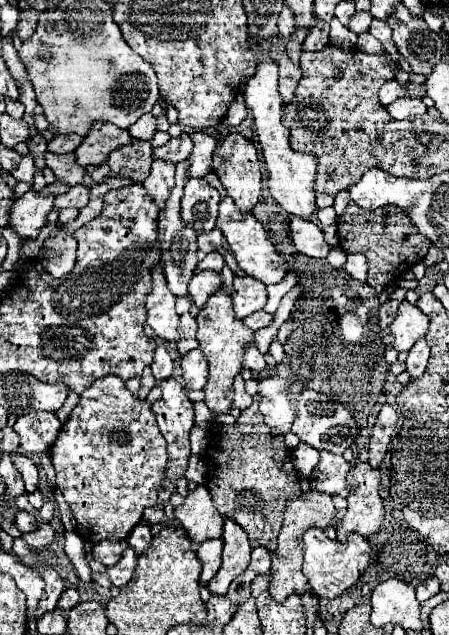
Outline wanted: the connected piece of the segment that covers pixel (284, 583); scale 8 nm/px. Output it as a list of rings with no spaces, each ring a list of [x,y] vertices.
[[[319,490],[303,492],[303,494],[299,494],[299,498],[291,498],[287,502],[283,528],[279,532],[279,538],[277,538],[277,550],[271,554],[273,580],[271,580],[269,592],[277,602],[283,602],[293,592],[297,592],[297,594],[307,592],[307,578],[301,572],[301,562],[303,562],[303,540],[301,538],[303,538],[303,532],[307,528],[313,528],[313,526],[325,530],[327,526],[331,526],[333,516],[335,516],[335,506],[333,506],[331,496],[327,496]]]

